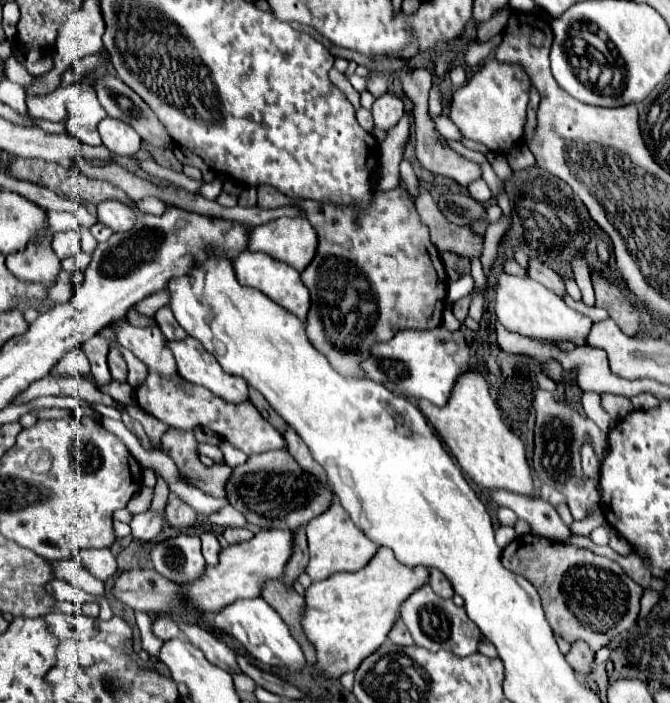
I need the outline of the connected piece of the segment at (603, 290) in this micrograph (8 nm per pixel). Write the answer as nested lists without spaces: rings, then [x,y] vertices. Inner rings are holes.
[[[592,271],[592,285],[596,291],[596,307],[608,309],[610,317],[620,325],[620,329],[634,337],[640,331],[640,315],[630,303],[630,299],[598,271]]]

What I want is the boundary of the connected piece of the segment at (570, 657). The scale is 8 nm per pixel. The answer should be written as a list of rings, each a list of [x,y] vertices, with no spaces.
[[[574,641],[568,655],[566,655],[566,661],[570,663],[570,667],[580,673],[580,675],[586,675],[592,671],[592,665],[594,665],[594,653],[592,649],[584,643],[584,641]]]

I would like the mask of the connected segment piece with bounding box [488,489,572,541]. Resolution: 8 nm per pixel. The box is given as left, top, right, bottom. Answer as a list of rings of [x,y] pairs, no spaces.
[[[494,489],[488,493],[498,505],[512,509],[518,515],[518,519],[528,521],[532,525],[534,535],[548,537],[552,541],[554,539],[566,541],[572,535],[570,529],[560,521],[560,515],[556,513],[556,509],[550,503],[542,501],[540,497],[528,497],[528,495],[520,495],[504,489]]]

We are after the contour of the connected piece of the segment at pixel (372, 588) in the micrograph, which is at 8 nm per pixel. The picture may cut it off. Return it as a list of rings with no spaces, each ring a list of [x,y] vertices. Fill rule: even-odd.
[[[380,547],[376,557],[356,573],[342,571],[312,583],[306,591],[302,625],[318,655],[316,669],[326,673],[326,677],[340,677],[342,673],[356,671],[358,665],[386,641],[398,621],[400,605],[424,583],[428,583],[428,569],[422,565],[400,565],[388,547]]]

